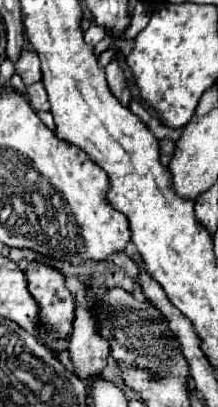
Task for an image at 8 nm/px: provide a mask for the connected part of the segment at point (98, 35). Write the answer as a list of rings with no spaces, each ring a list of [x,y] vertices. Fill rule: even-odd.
[[[92,24],[92,26],[86,30],[86,34],[84,34],[86,42],[88,42],[88,44],[92,44],[92,46],[96,46],[104,36],[106,36],[106,30],[104,30],[104,28],[100,28],[98,24]]]

